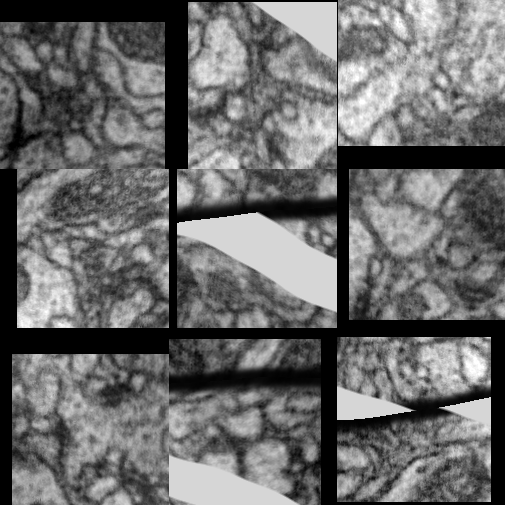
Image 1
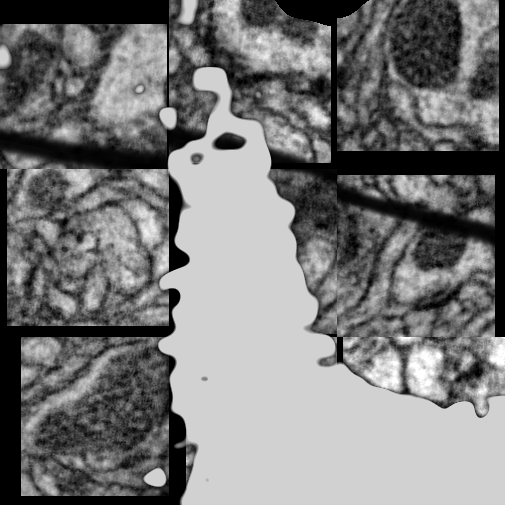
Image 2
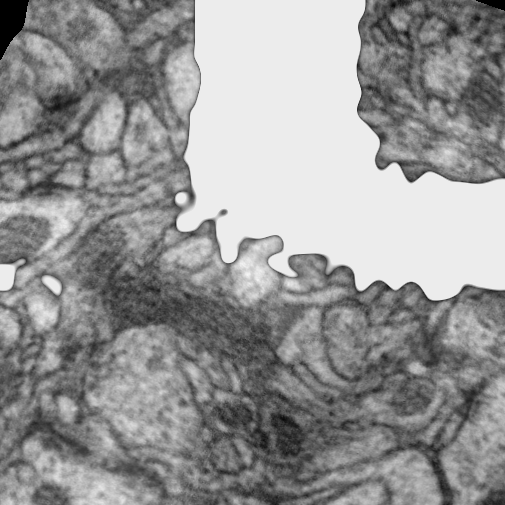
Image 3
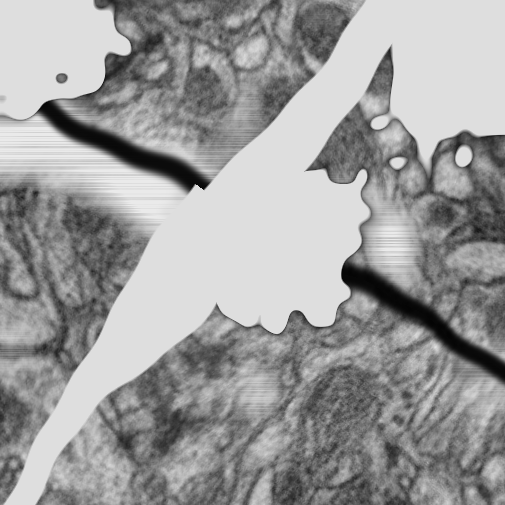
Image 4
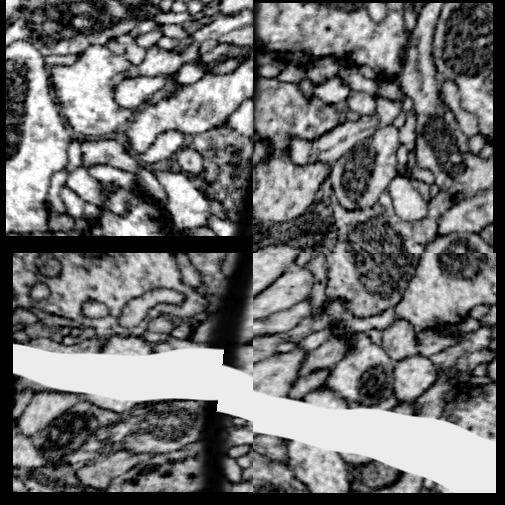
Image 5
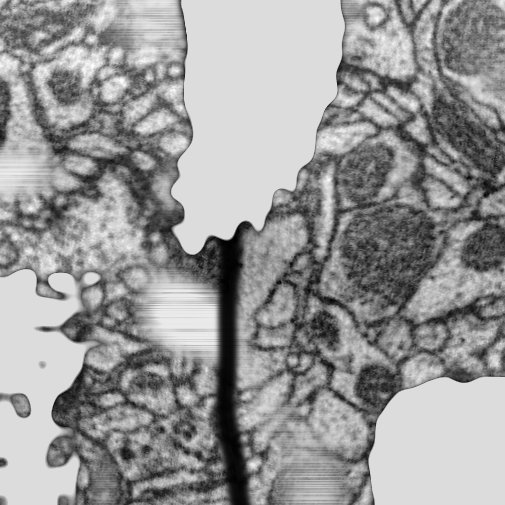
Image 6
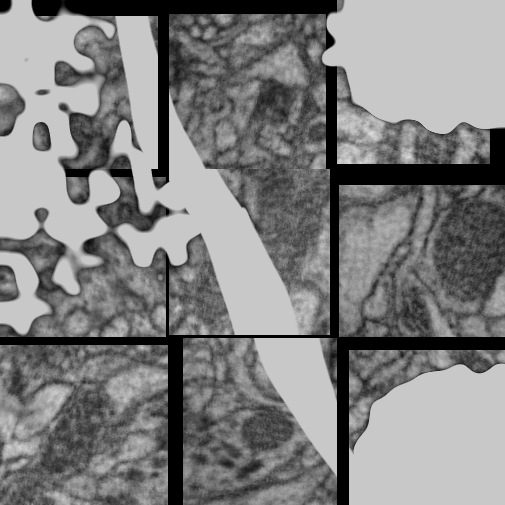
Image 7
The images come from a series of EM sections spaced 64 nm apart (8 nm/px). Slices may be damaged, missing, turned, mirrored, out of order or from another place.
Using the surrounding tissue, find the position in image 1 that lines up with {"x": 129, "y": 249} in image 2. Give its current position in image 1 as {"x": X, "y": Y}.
{"x": 455, "y": 379}

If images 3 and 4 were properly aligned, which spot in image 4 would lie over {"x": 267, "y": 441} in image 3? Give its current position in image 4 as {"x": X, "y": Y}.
{"x": 81, "y": 198}

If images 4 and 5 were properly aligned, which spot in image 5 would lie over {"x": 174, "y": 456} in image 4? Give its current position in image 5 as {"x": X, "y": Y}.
{"x": 81, "y": 269}

